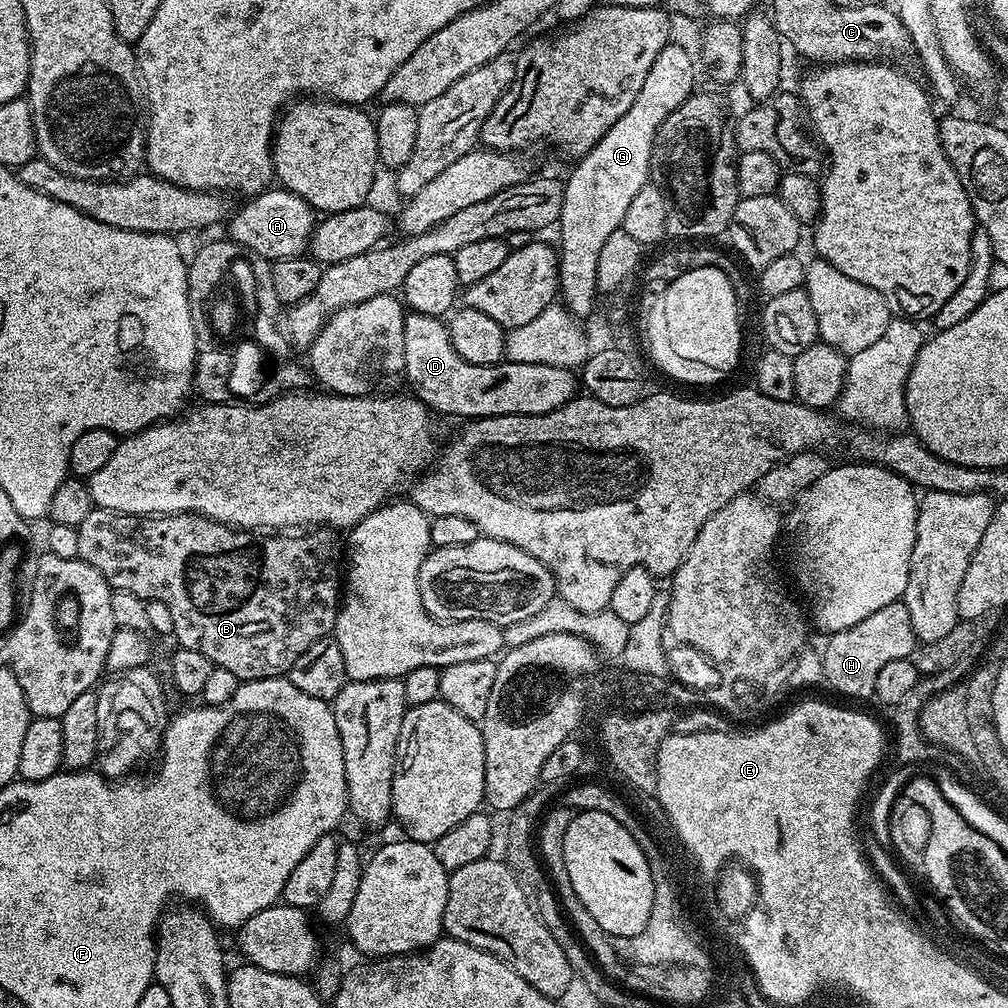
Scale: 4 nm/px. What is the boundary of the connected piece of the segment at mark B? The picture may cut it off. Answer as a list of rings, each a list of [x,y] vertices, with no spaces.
[[[93,507],[80,525],[75,528],[78,534],[78,557],[86,561],[113,590],[130,590],[130,594],[138,594],[145,602],[157,600],[170,606],[170,614],[174,617],[172,636],[175,643],[186,650],[198,650],[198,654],[206,654],[210,662],[222,670],[230,670],[241,682],[245,680],[265,680],[266,678],[287,677],[288,671],[324,636],[332,636],[336,626],[336,614],[342,599],[342,540],[335,531],[323,526],[313,527],[303,534],[257,534],[252,530],[232,528],[228,524],[219,524],[208,516],[200,516],[196,512],[179,512],[173,516],[127,516],[121,512],[111,512],[105,508]]]

